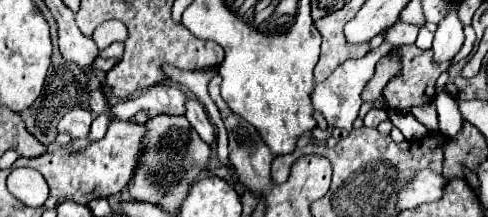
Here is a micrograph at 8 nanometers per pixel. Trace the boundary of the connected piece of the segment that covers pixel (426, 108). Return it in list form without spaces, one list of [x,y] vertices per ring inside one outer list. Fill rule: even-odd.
[[[423,104],[423,106],[415,106],[411,108],[411,114],[429,130],[429,132],[435,132],[439,126],[437,126],[437,110],[435,110],[435,104]]]

